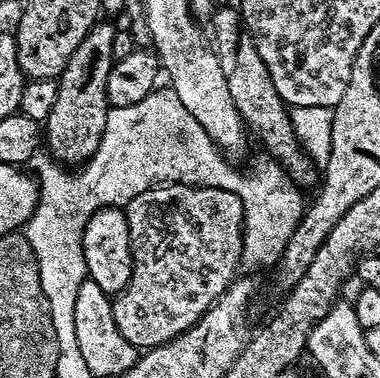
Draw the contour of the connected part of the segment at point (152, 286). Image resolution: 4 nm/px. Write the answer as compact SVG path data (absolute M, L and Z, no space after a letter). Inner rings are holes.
M168 183L166 185L150 187L145 193L133 197L133 201L127 203L125 212L129 233L131 234L132 276L129 277L128 284L125 285L123 291L112 298L113 321L117 321L117 329L121 329L121 337L125 337L125 341L129 341L129 345L140 349L150 349L159 347L162 343L168 343L170 339L176 339L183 331L188 331L218 301L224 290L231 286L236 278L239 255L242 253L244 228L243 202L240 196L231 189L194 187L191 184Z

